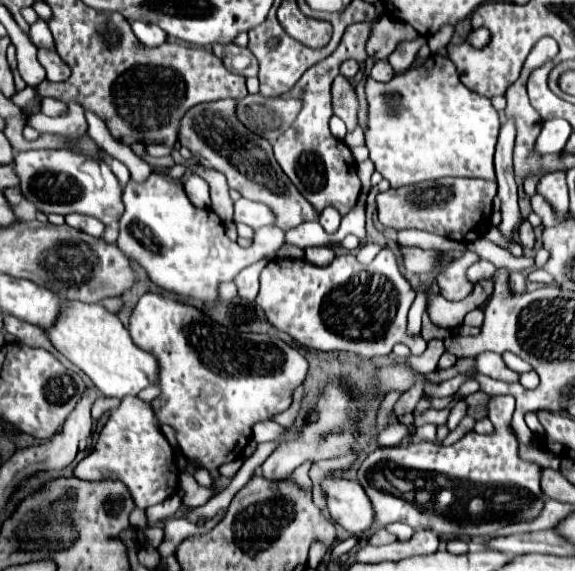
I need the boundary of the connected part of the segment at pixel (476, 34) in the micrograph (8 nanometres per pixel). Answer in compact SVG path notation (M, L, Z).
M477 29L477 31L467 31L465 41L477 49L485 47L489 43L489 31L487 29Z

